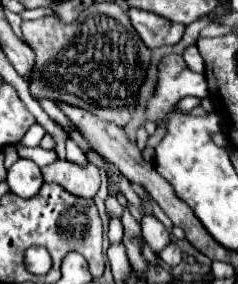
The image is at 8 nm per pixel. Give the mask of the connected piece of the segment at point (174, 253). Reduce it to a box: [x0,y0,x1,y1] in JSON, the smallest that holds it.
[160,242,182,266]

